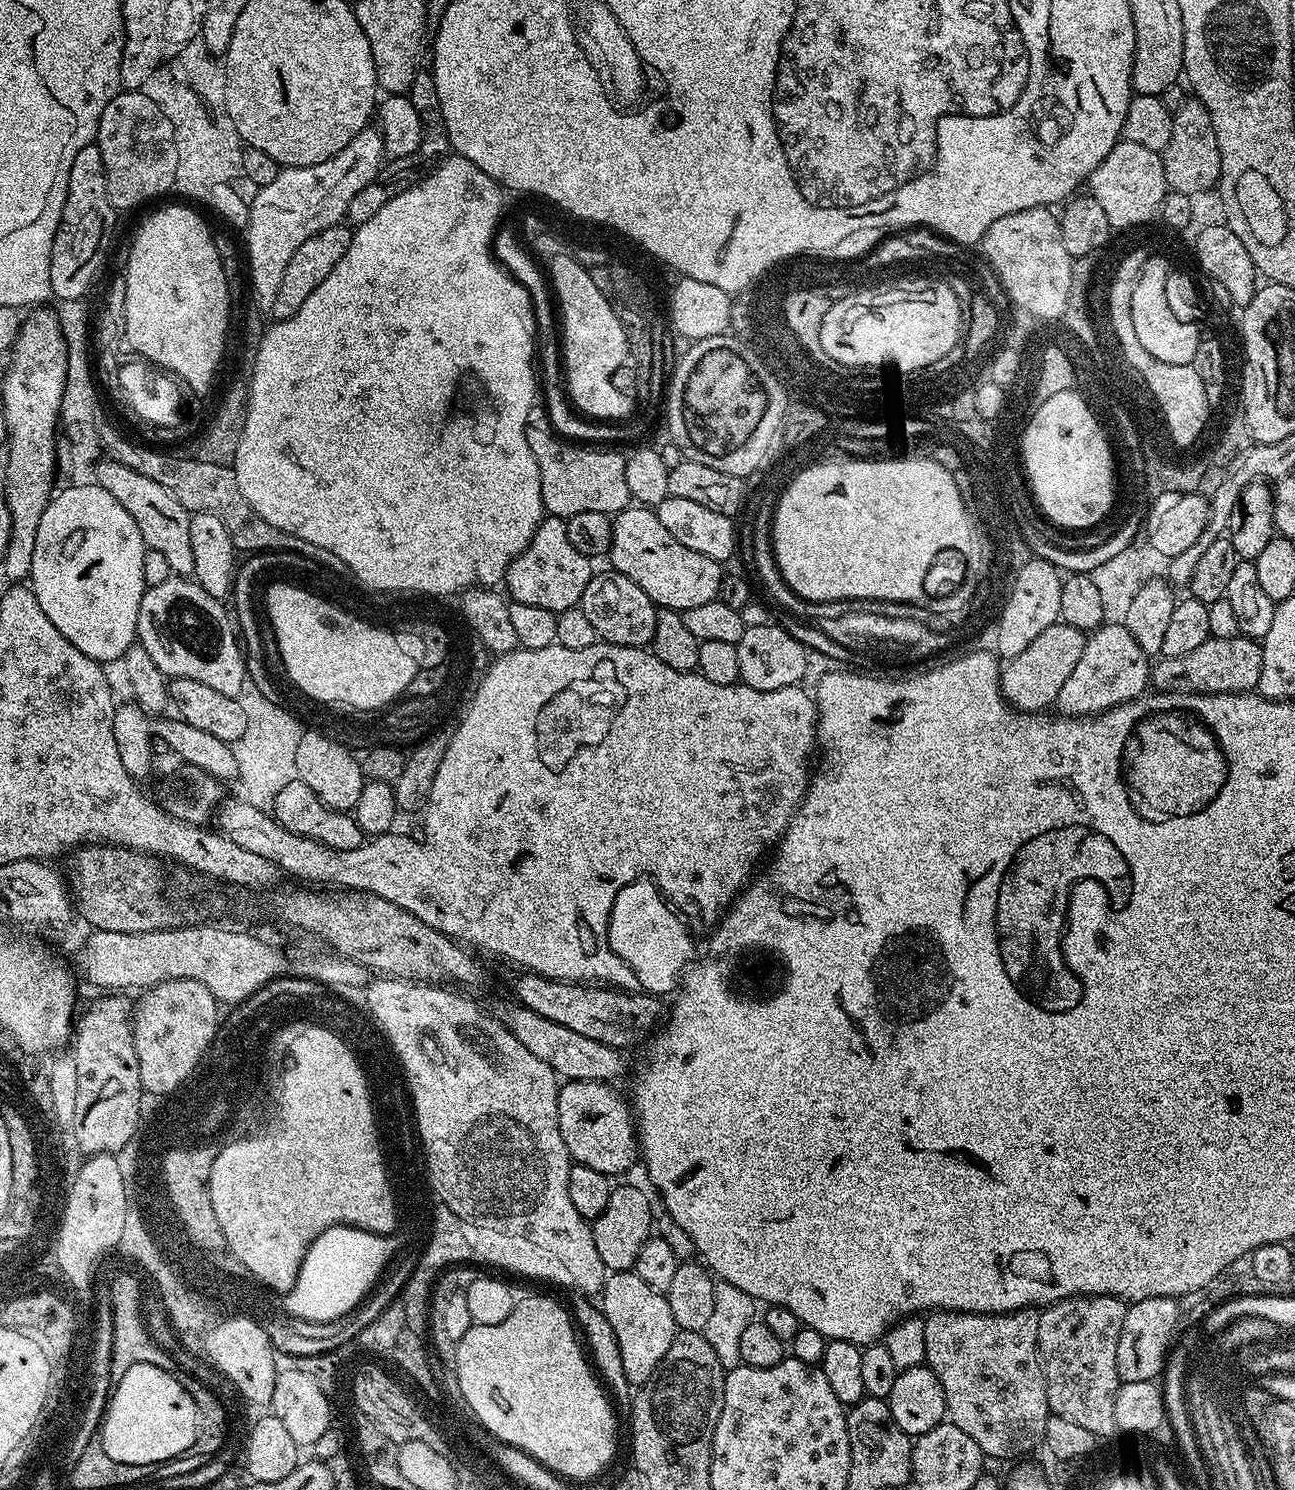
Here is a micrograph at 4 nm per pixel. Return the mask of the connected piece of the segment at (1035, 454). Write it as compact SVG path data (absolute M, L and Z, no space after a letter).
M1068 393L1057 394L1054 398L1048 398L1043 406L1038 406L1037 412L1029 418L1018 452L1022 457L1022 472L1026 477L1031 499L1045 512L1043 515L1053 525L1064 530L1086 530L1090 522L1108 507L1104 482L1109 469L1107 447L1102 436L1098 436L1097 424L1092 424L1086 409L1074 396Z

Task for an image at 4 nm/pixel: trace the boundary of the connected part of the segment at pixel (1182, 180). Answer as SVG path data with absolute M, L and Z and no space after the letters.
M1195 98L1185 99L1184 105L1174 113L1170 142L1164 147L1162 155L1166 182L1171 191L1195 197L1196 192L1204 192L1207 188L1217 187L1220 179L1218 138L1214 134L1210 114L1202 101Z

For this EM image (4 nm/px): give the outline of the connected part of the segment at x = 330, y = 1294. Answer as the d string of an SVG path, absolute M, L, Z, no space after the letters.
M331 1228L316 1239L310 1246L306 1258L300 1267L298 1278L294 1282L296 1290L289 1290L288 1306L299 1314L310 1317L336 1316L344 1313L345 1309L354 1309L364 1298L362 1293L370 1282L377 1282L381 1279L382 1273L389 1267L388 1255L395 1257L397 1248L382 1243L383 1237L374 1232L364 1232L361 1228Z

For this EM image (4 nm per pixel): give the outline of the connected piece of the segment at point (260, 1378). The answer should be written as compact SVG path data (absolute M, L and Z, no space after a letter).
M232 1314L232 1317L229 1315L220 1324L211 1339L208 1339L208 1348L216 1360L222 1361L220 1370L223 1379L231 1377L244 1387L244 1392L253 1400L271 1405L278 1371L278 1353L272 1347L266 1330L262 1330L259 1319L241 1314Z

